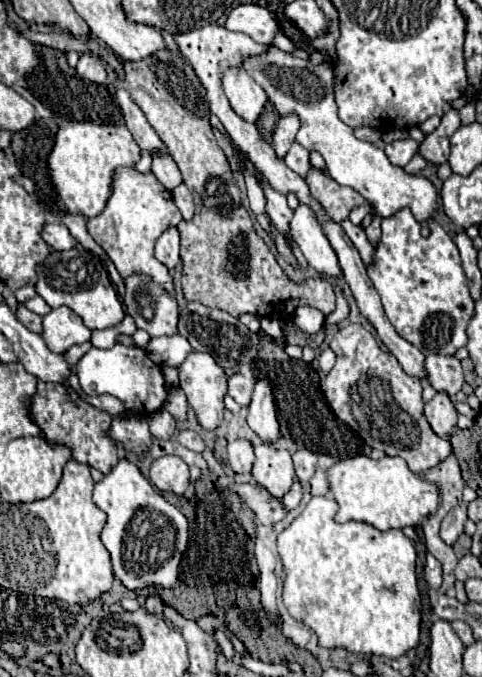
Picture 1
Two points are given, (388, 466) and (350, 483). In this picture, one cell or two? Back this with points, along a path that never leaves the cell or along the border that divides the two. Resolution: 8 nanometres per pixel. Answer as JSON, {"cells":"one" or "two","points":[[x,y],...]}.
{"cells":"one","points":[[371,481]]}

